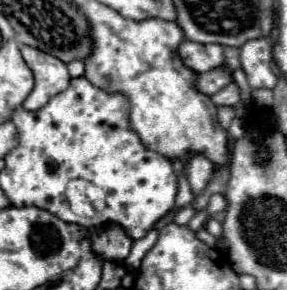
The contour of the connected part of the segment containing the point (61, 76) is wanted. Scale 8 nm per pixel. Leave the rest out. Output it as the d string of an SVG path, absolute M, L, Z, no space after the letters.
M21 44L21 54L31 68L35 76L35 88L23 102L25 110L39 110L49 102L51 96L63 92L69 86L69 72L65 62L61 62L57 56L51 56L47 52L41 52L39 48Z

